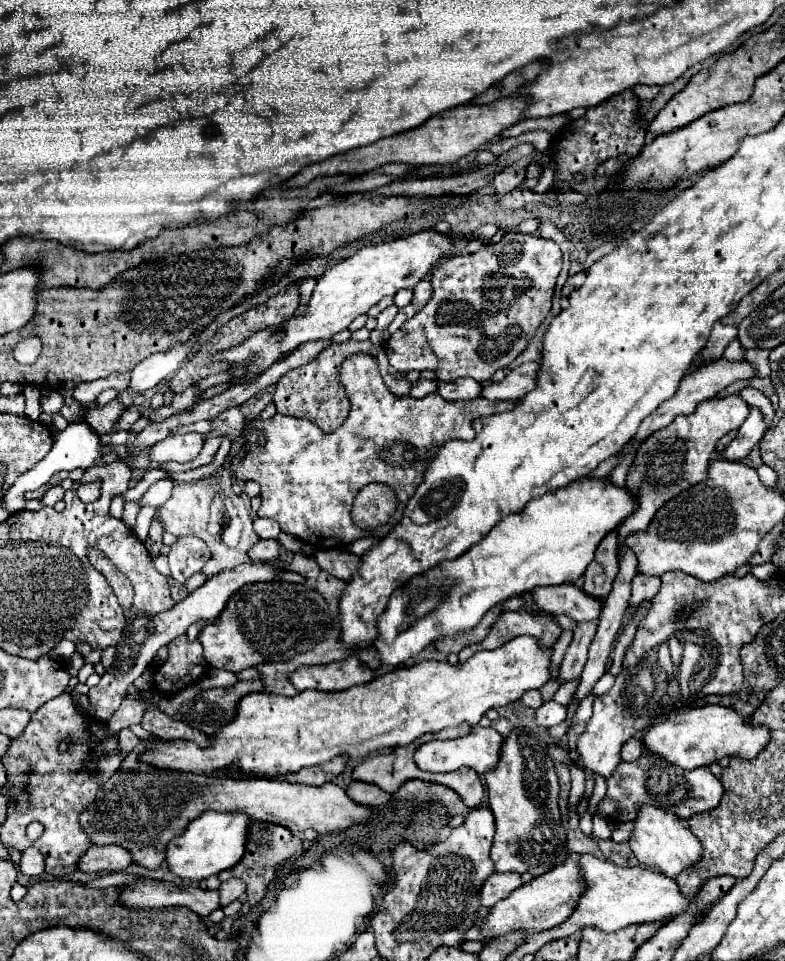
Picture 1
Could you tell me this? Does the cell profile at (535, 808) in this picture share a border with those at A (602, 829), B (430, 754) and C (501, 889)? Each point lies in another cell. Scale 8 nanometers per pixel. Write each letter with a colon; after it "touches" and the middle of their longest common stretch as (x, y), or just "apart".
A: apart
B: touches (499, 758)
C: touches (509, 871)

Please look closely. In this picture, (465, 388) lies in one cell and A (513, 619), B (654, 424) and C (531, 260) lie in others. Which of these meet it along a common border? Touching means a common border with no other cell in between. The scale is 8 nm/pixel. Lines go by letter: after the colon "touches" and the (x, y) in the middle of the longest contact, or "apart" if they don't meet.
A: apart
B: apart
C: touches (460, 378)

